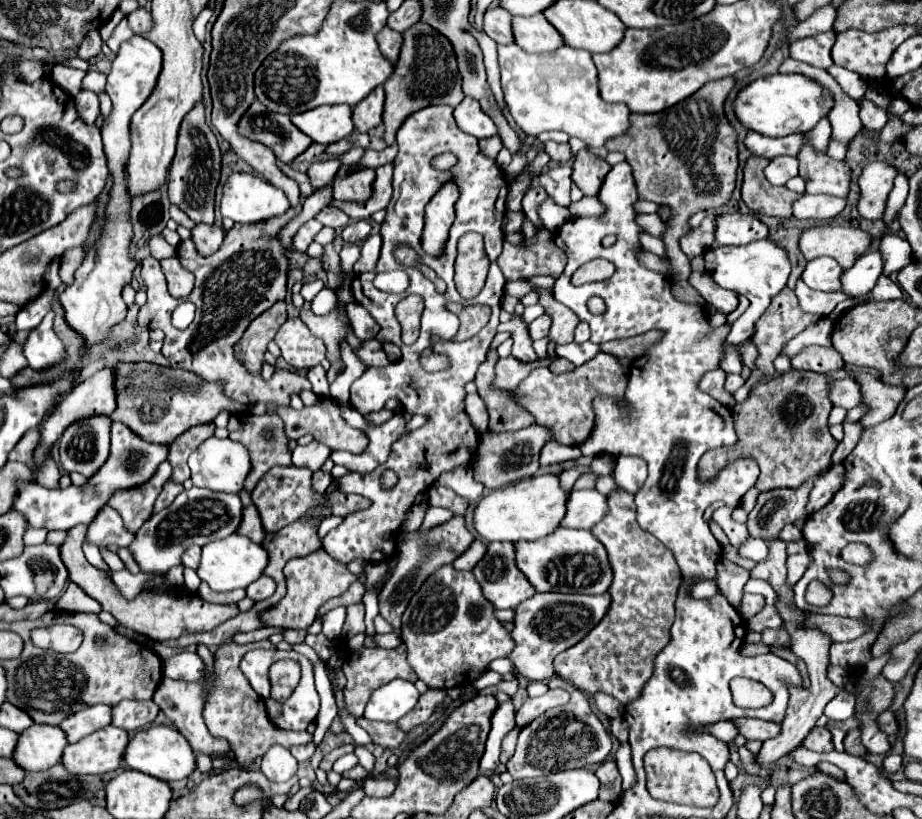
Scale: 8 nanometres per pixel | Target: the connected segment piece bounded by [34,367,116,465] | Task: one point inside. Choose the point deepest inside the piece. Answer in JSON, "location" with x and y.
{"location":[97,394]}

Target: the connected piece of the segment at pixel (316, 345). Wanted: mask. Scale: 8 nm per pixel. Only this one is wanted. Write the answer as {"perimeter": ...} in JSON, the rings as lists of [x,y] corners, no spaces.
{"perimeter":[[[298,315],[290,317],[282,325],[282,329],[278,331],[274,341],[282,349],[282,359],[298,371],[310,369],[310,367],[322,363],[326,357],[324,343],[308,331],[308,327],[304,325],[304,321]]]}

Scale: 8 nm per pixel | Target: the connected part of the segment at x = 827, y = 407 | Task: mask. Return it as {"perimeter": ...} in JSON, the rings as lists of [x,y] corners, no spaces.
{"perimeter":[[[790,371],[754,387],[748,399],[734,407],[734,421],[738,433],[736,447],[708,451],[700,459],[700,479],[712,479],[716,471],[724,469],[738,457],[756,459],[760,467],[756,487],[760,491],[798,487],[804,479],[820,475],[824,469],[828,469],[832,465],[832,453],[838,445],[828,431],[828,415],[834,407],[828,397],[830,381],[832,377],[820,373]]]}

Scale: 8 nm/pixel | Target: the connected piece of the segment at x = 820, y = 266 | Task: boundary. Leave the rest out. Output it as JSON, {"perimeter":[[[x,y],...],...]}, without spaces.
{"perimeter":[[[820,257],[820,259],[812,259],[806,265],[802,279],[810,289],[816,291],[840,291],[842,273],[844,269],[832,257]]]}

